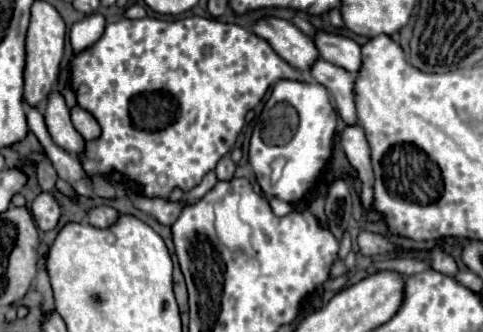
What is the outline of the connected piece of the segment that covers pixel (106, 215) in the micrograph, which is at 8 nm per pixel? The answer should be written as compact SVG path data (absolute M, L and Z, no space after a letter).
M95 206L89 210L87 218L89 218L89 224L91 226L97 226L97 228L107 228L111 226L115 220L117 220L119 212L111 206Z

